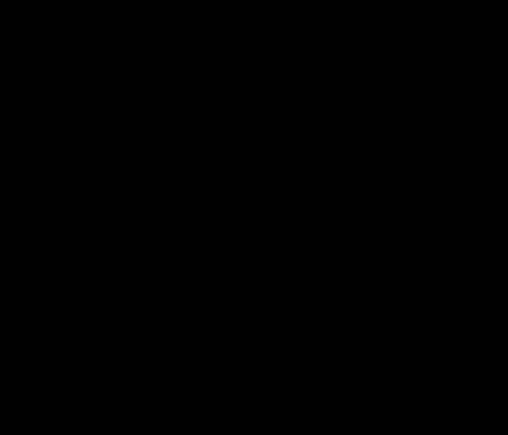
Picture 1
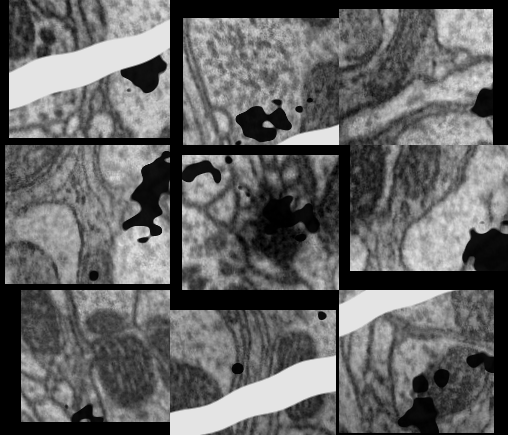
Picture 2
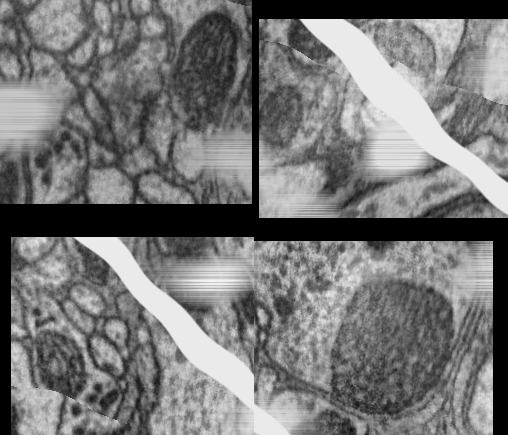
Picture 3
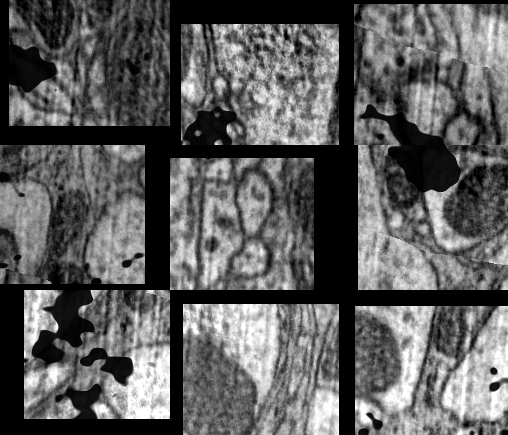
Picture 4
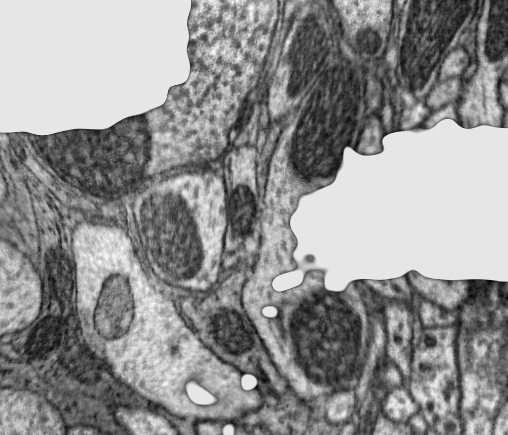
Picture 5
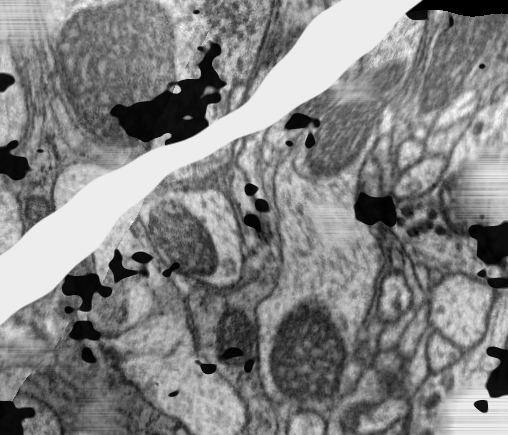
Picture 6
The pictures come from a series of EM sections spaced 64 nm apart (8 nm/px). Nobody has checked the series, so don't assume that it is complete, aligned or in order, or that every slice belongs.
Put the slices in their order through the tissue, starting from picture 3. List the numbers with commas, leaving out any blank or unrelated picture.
3, 2, 6, 5, 4

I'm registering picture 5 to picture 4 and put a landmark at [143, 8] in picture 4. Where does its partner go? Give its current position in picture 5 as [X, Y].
[336, 55]

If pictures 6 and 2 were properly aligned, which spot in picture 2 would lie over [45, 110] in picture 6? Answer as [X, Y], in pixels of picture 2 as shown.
[83, 160]

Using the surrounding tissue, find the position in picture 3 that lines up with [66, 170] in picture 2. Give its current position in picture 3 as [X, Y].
[436, 408]

